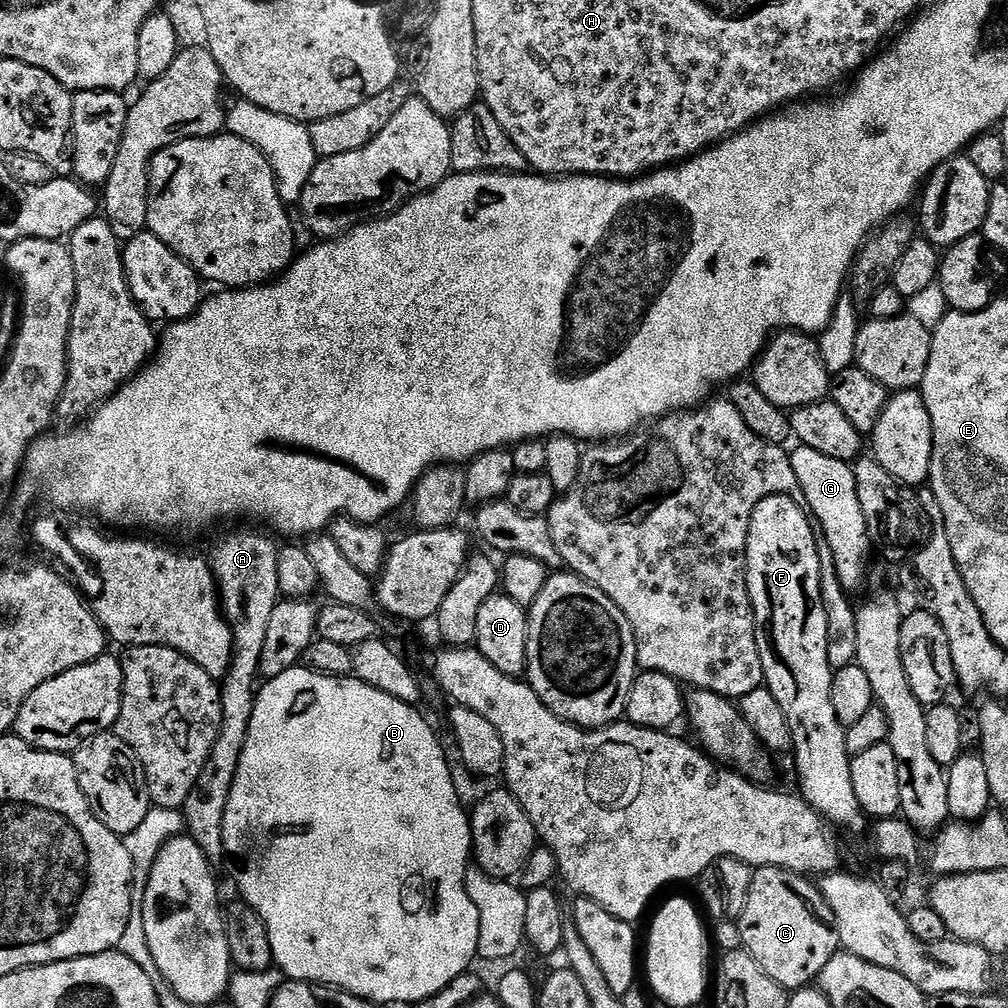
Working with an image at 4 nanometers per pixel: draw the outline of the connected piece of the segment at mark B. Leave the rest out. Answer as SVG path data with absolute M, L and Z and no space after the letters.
M297 666L297 667L295 667L295 668L291 668L291 669L290 669L290 670L286 670L286 671L285 671L285 672L283 672L283 673L282 673L282 674L278 674L278 678L274 678L274 679L273 679L273 680L269 680L269 681L267 681L267 683L265 683L265 684L264 684L264 685L263 685L263 687L261 687L261 688L260 688L260 689L259 689L259 691L257 691L257 694L256 694L256 705L255 705L255 706L254 706L254 714L253 714L253 715L252 715L252 717L251 717L251 718L250 718L250 730L249 730L249 731L248 731L248 737L247 737L247 738L246 738L246 746L245 746L245 747L244 747L244 749L243 749L243 750L242 750L242 758L241 758L241 759L240 759L240 761L239 761L239 762L238 762L238 774L234 774L234 786L233 786L233 787L232 787L232 789L231 789L231 790L230 790L230 798L229 798L229 799L228 799L228 801L227 801L227 802L226 802L226 818L225 818L225 819L224 819L224 825L223 825L223 826L222 826L222 842L223 842L223 843L224 843L224 854L225 854L225 857L228 857L228 858L231 858L231 856L233 856L233 858L234 858L234 859L236 859L236 888L237 888L237 890L238 890L238 891L240 891L240 892L241 892L241 894L242 894L242 895L244 895L244 896L241 896L241 897L242 897L242 900L243 900L243 903L246 903L246 904L248 904L248 905L250 905L250 906L251 906L251 907L252 907L252 909L254 909L254 911L255 911L255 912L256 912L256 913L258 913L258 914L259 914L259 915L260 915L260 917L261 917L261 918L262 918L262 922L266 922L266 930L267 930L267 931L268 931L268 933L269 933L269 934L270 934L270 946L271 946L271 947L272 947L272 958L273 958L273 961L274 961L274 964L275 964L275 967L276 967L276 968L277 968L277 969L279 969L279 971L280 971L280 972L281 972L281 973L283 973L283 975L284 975L284 976L285 976L285 977L287 977L287 979L288 979L288 980L306 980L306 981L309 981L309 982L311 982L311 983L314 983L314 984L323 984L323 985L325 985L325 986L331 986L331 987L334 987L334 988L339 988L339 989L340 989L340 991L341 991L341 992L349 992L349 993L350 993L350 994L354 994L354 995L355 995L355 996L361 996L361 998L363 998L363 999L364 999L364 1000L373 1000L373 1001L374 1001L374 1003L375 1003L375 1004L377 1004L377 1005L378 1005L378 1006L384 1006L384 1004L408 1004L408 1006L415 1006L415 1004L417 1004L417 1003L418 1003L418 1002L422 1002L422 1001L423 1001L423 1000L425 1000L425 999L426 999L426 998L430 998L430 997L431 997L431 996L433 996L433 995L434 995L434 994L438 994L438 990L446 990L446 986L450 986L450 985L451 985L451 984L452 984L452 983L453 983L453 982L454 982L454 978L458 978L458 974L462 974L462 973L463 973L463 972L466 972L466 971L469 971L469 969L471 969L471 968L472 968L472 967L473 967L473 964L472 964L472 959L473 959L473 960L474 960L474 961L475 961L475 960L476 960L476 959L477 959L477 956L478 956L478 938L479 938L479 937L480 937L480 919L479 919L479 918L478 918L478 906L474 906L474 902L470 902L470 894L469 894L469 893L468 893L468 891L467 891L467 890L466 890L466 882L465 882L465 881L464 881L464 879L466 879L466 878L467 878L467 876L468 876L468 873L469 873L469 871L470 871L470 861L471 861L471 860L472 860L472 859L473 859L473 855L472 855L472 821L471 821L471 819L470 819L470 816L469 816L469 813L468 813L468 812L467 812L467 811L466 811L466 808L465 808L465 812L464 812L464 808L463 808L463 806L462 806L462 805L460 805L460 796L459 796L459 794L458 794L458 793L456 793L456 784L455 784L455 782L454 782L454 781L452 781L452 768L451 768L451 766L450 766L450 765L448 765L448 756L447 756L447 754L446 754L446 753L444 753L444 748L443 748L443 746L442 746L442 745L440 745L440 740L439 740L439 738L438 738L438 737L436 737L436 732L435 732L435 730L434 730L434 729L432 729L432 728L431 728L431 726L430 726L430 725L428 725L428 724L427 724L427 722L426 722L426 721L424 721L424 716L423 716L423 714L422 714L422 713L420 713L420 712L416 712L416 711L420 711L420 710L417 710L417 709L416 709L416 708L415 708L415 707L413 707L413 705L410 705L410 704L407 704L407 703L406 703L406 702L402 702L402 701L401 701L401 700L399 700L399 699L398 699L398 698L390 698L390 694L386 694L386 693L385 693L385 692L383 692L383 691L382 691L382 690L374 690L374 686L366 686L366 685L365 685L365 684L364 684L364 683L362 683L362 682L361 682L361 681L360 681L360 680L357 680L357 679L355 679L355 678L353 678L353 677L352 677L352 676L323 676L323 675L322 675L322 674L318 674L318 673L317 673L317 672L312 672L312 671L310 671L310 669L308 669L308 668L305 668L305 667L303 667L303 666Z

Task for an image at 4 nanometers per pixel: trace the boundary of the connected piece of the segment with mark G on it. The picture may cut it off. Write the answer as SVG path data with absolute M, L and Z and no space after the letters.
M803 446L791 449L794 474L798 474L798 486L806 494L806 508L812 520L822 522L826 530L826 542L830 542L830 554L834 554L834 566L838 570L838 582L846 590L853 590L860 584L860 575L864 572L864 559L870 553L868 527L858 502L858 490L852 473L853 465L838 462L838 458L826 458L818 450Z

